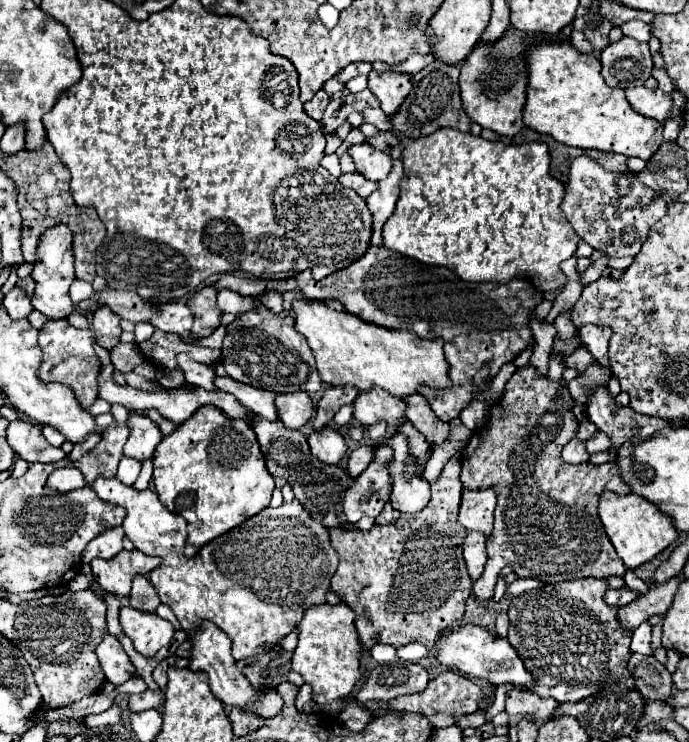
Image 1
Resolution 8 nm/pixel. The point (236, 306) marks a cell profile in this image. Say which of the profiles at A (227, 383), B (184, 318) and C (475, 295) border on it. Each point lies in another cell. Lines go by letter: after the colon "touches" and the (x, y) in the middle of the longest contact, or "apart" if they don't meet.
A: apart
B: apart
C: touches (238, 292)

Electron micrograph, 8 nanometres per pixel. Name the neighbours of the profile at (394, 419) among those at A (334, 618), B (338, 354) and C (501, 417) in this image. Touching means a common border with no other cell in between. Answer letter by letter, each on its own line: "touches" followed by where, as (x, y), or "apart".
A: apart
B: touches (383, 389)
C: apart

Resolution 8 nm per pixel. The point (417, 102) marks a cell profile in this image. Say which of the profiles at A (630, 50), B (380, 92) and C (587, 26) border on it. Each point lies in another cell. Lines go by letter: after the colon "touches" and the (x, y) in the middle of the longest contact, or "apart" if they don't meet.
A: apart
B: touches (406, 97)
C: apart

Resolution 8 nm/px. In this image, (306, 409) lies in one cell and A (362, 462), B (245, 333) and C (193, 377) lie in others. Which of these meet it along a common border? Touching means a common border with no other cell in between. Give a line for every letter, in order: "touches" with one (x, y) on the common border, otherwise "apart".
A: apart
B: touches (292, 391)
C: apart

